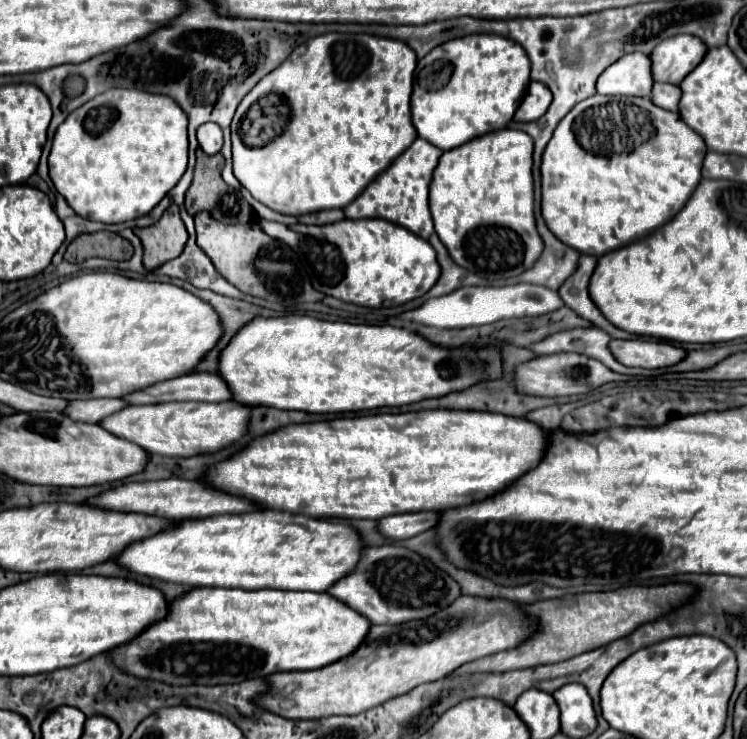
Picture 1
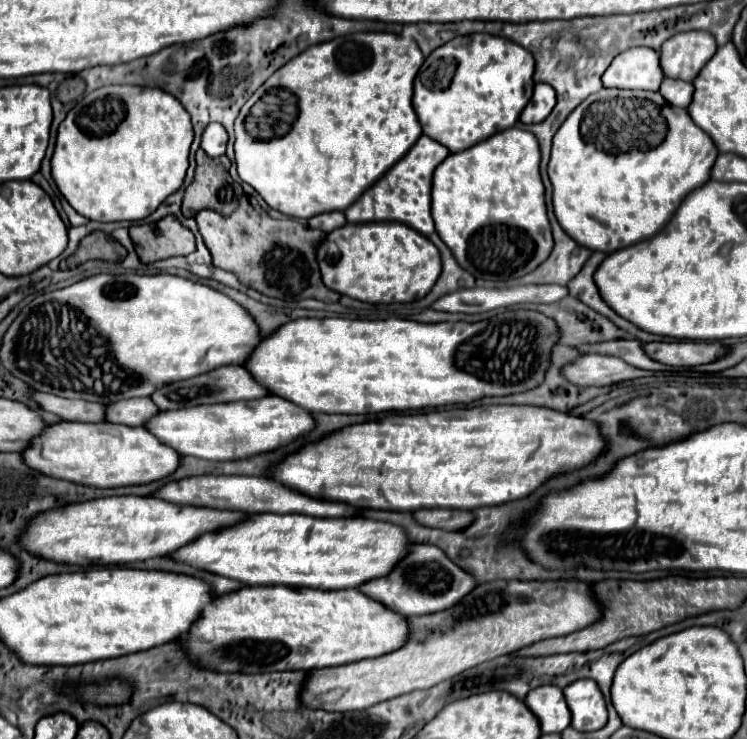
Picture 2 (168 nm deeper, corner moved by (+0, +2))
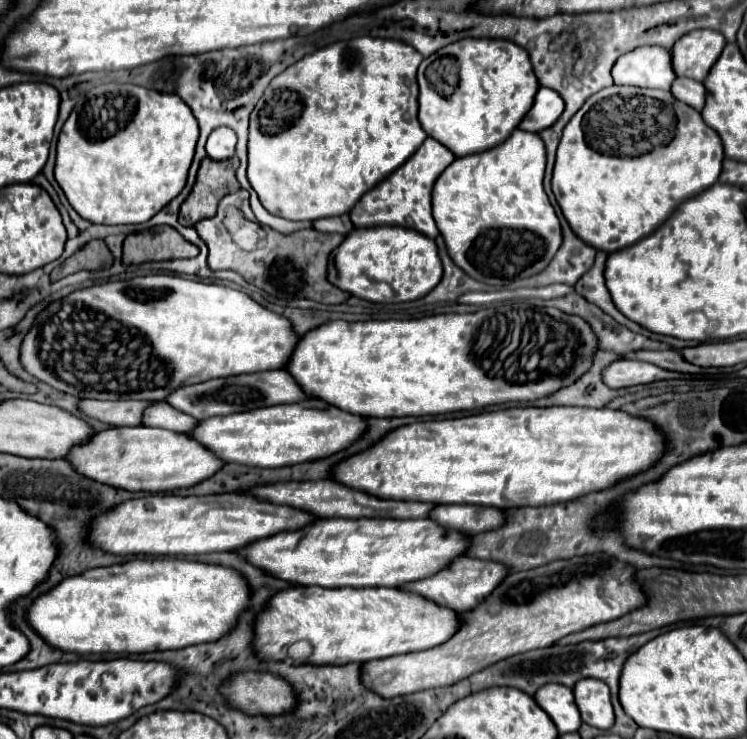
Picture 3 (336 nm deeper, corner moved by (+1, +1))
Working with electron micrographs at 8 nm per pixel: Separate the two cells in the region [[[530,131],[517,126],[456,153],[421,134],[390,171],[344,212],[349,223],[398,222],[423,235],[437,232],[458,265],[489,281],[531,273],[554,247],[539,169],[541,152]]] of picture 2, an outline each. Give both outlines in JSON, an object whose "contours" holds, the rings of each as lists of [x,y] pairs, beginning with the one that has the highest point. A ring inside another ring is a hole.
{"contours":[[[[514,126],[500,133],[495,133],[495,135],[491,135],[491,137],[488,137],[484,141],[472,145],[471,148],[456,153],[450,153],[446,160],[442,161],[442,164],[435,169],[434,177],[432,178],[431,200],[431,211],[435,230],[441,241],[444,241],[451,250],[458,265],[465,269],[465,271],[471,273],[471,275],[479,277],[479,279],[489,279],[489,281],[509,281],[509,279],[518,279],[522,277],[522,275],[527,275],[527,273],[534,271],[539,264],[543,263],[543,261],[549,257],[553,250],[553,236],[550,221],[547,217],[547,207],[545,207],[545,187],[541,182],[541,175],[539,175],[539,162],[541,161],[541,152],[539,148],[538,141],[533,133]]],[[[421,134],[409,152],[346,209],[347,222],[398,222],[426,236],[436,232],[431,211],[432,178],[449,154],[450,149]]]]}

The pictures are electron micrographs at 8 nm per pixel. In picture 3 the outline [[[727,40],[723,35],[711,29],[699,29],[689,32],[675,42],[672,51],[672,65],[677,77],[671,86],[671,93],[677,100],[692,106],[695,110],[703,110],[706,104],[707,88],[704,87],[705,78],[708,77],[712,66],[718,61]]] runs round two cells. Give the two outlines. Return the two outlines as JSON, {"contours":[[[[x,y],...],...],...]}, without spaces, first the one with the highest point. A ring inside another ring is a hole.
{"contours":[[[[699,29],[689,32],[678,39],[671,49],[674,73],[677,77],[705,82],[726,44],[726,38],[716,30]]],[[[676,77],[671,86],[671,93],[677,100],[692,106],[695,110],[703,110],[706,104],[707,88],[703,82],[688,77]]]]}

